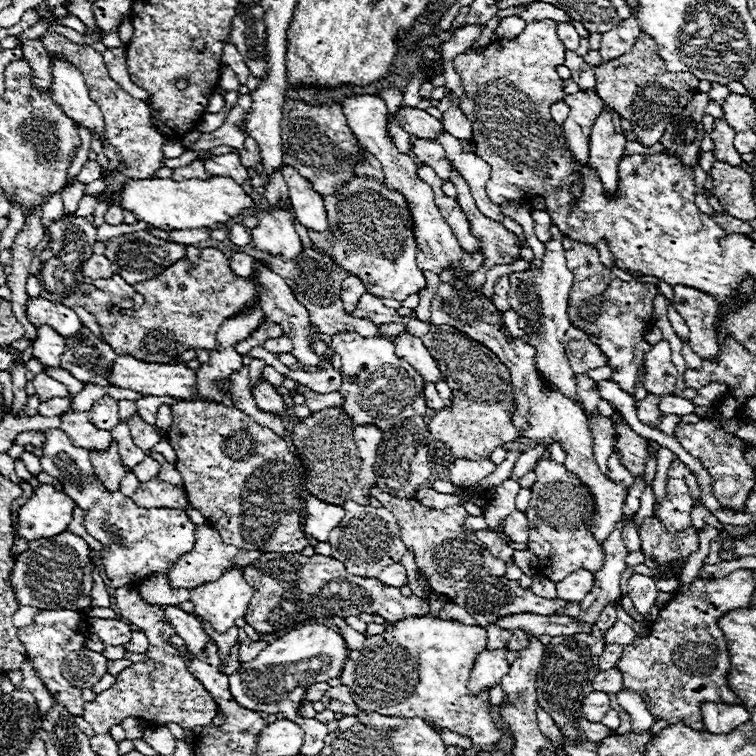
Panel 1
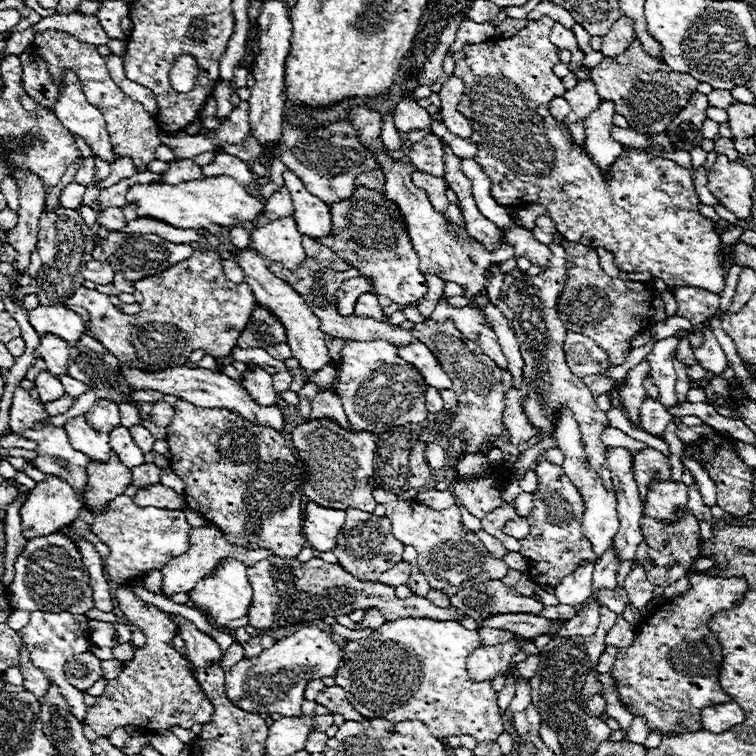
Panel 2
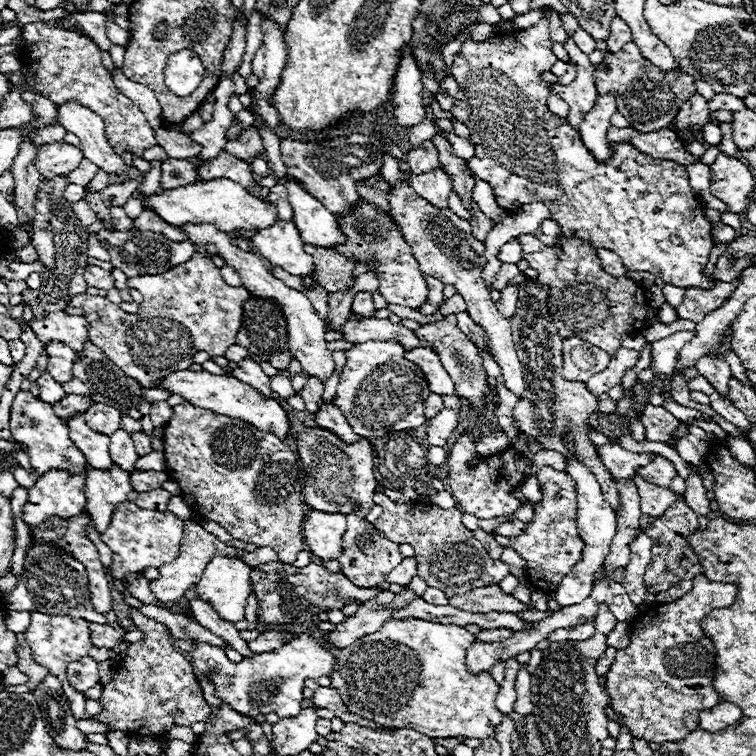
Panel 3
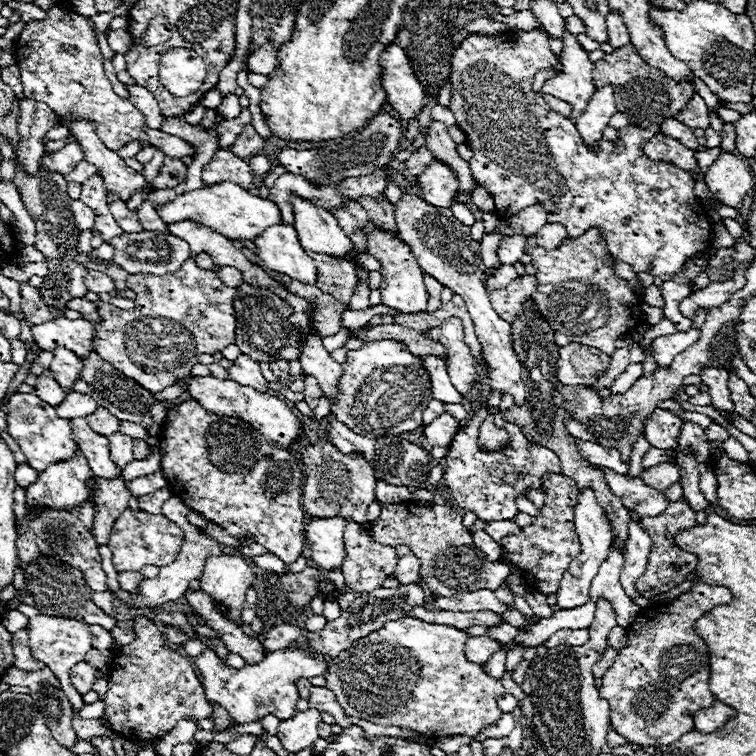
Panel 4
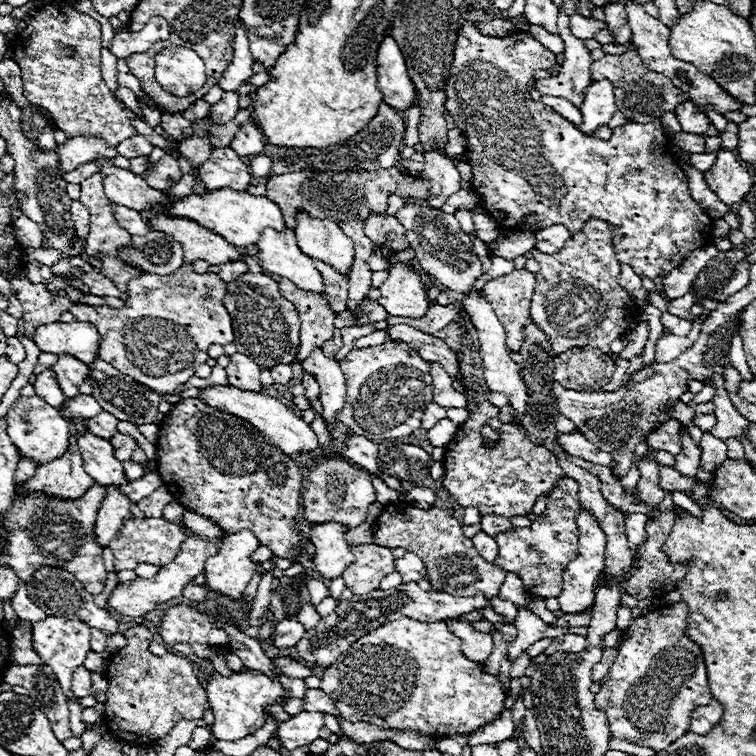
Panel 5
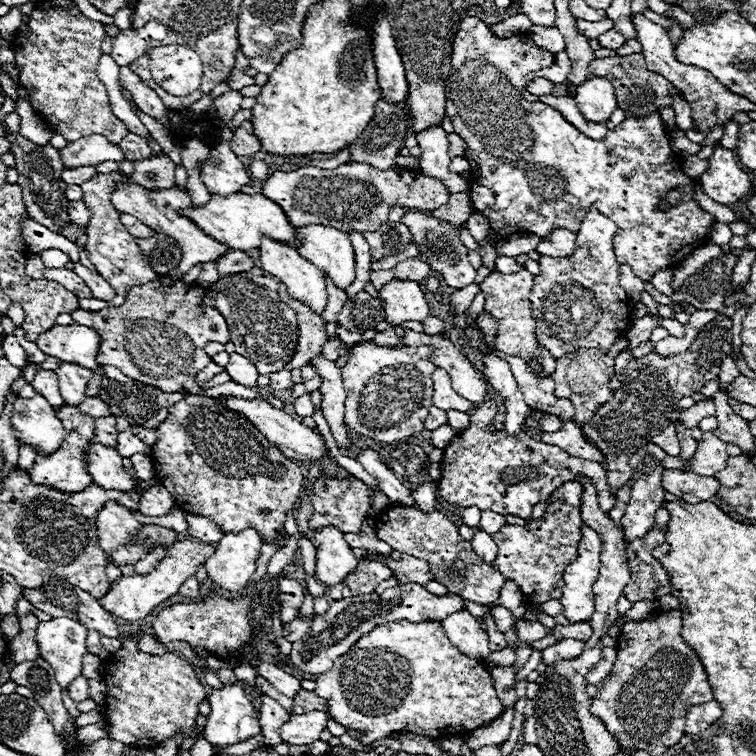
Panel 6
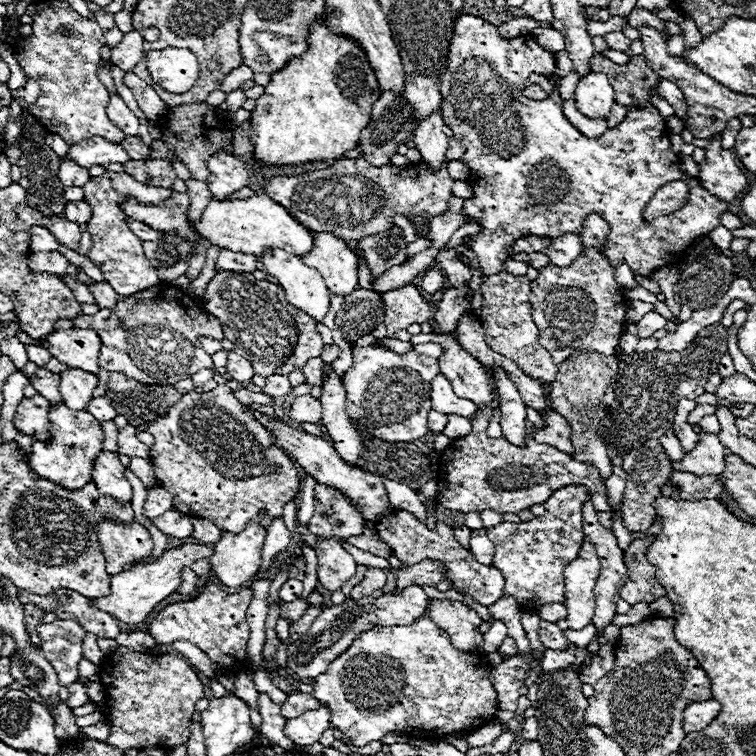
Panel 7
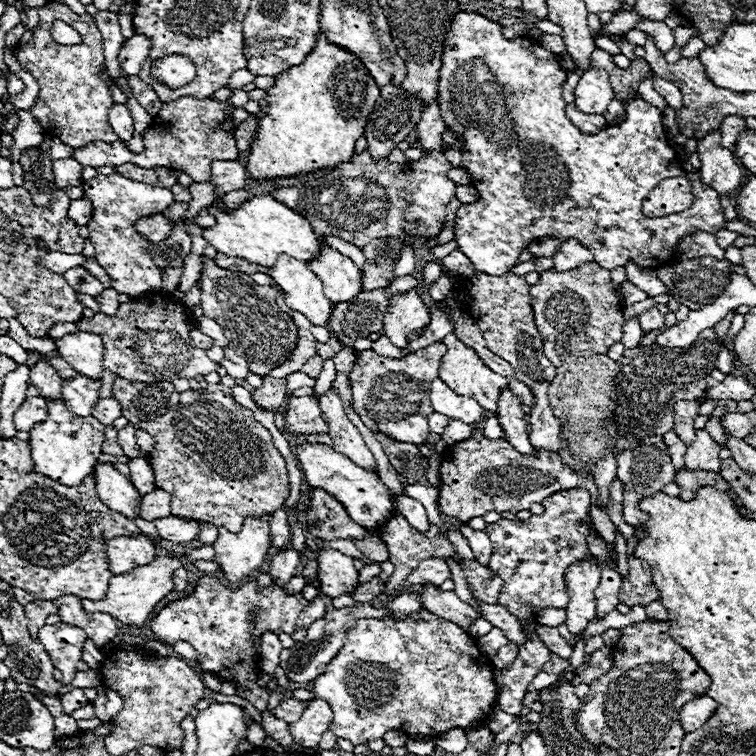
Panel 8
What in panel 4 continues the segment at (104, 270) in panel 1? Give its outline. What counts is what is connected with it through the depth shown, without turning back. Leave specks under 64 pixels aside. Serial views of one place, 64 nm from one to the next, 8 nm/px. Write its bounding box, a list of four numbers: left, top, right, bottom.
[84,270,114,294]

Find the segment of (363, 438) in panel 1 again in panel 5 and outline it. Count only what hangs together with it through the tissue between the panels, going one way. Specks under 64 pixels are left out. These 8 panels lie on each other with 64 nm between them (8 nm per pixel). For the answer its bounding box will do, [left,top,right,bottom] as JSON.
[302,458,376,530]

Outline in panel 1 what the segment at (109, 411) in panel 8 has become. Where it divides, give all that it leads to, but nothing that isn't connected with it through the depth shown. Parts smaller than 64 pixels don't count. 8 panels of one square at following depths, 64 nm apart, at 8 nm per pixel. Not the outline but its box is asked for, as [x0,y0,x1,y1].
[38,398,70,416]

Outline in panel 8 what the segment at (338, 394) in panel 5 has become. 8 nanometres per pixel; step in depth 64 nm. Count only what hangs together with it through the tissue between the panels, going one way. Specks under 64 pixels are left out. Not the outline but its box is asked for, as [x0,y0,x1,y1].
[320,388,376,472]

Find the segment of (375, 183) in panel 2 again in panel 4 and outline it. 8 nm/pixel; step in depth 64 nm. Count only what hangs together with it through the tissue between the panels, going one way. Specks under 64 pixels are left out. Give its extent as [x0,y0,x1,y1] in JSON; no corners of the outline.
[360,196,400,238]

